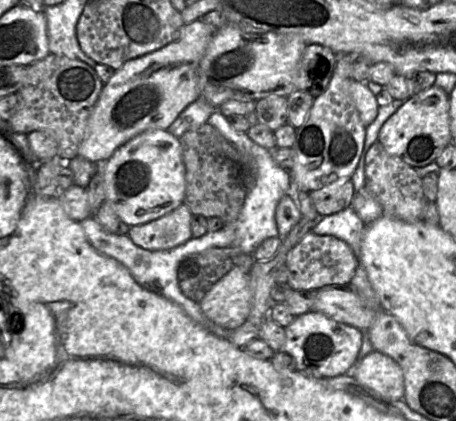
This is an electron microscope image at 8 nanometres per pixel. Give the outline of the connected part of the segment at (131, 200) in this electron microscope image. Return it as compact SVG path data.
M153 129L135 136L101 166L105 201L129 227L159 219L184 202L186 169L182 147L179 138L167 130Z

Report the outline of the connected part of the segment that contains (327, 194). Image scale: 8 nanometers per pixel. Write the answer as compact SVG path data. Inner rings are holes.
M351 179L335 182L309 192L310 199L320 216L328 216L351 207L354 194Z

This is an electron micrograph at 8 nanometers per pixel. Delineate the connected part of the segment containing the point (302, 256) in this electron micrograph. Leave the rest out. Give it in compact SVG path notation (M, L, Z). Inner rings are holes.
M309 231L289 252L288 284L293 290L319 290L331 285L349 285L355 275L357 258L351 247L333 235L318 235Z

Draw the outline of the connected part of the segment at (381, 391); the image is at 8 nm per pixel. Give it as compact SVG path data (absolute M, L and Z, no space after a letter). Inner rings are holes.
M372 351L367 354L362 360L354 365L352 373L347 373L347 375L352 375L362 387L372 392L372 394L379 399L384 401L396 401L404 398L404 375L402 368L391 357L379 351Z

